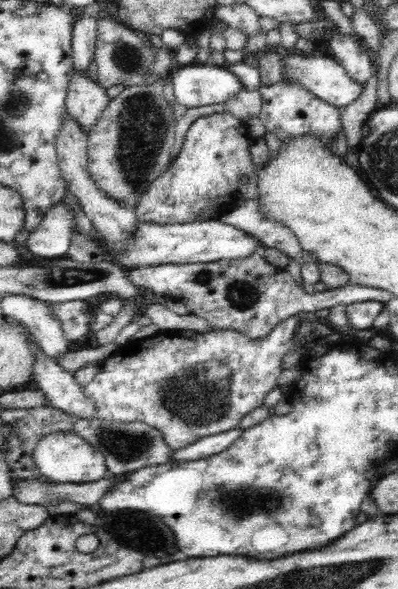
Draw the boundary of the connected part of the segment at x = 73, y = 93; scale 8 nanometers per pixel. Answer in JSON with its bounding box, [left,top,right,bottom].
[65,71,110,134]

